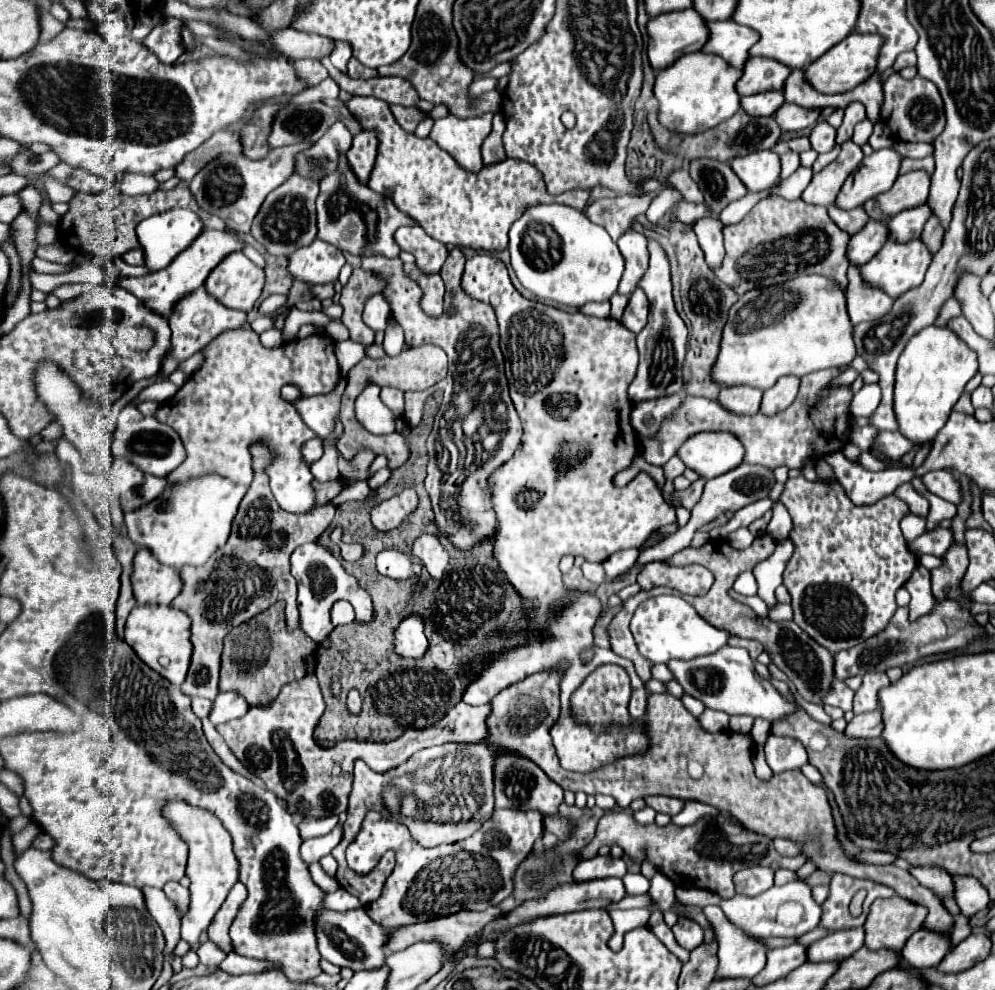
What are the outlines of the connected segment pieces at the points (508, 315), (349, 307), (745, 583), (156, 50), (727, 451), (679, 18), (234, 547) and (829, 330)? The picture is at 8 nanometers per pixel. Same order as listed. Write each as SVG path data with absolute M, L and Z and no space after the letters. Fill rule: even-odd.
M474 255L466 261L466 269L462 275L462 289L470 297L478 301L486 301L496 311L496 317L500 323L500 347L502 347L504 361L506 361L510 397L512 397L512 403L524 427L522 443L518 451L514 453L514 457L490 477L490 485L494 491L494 511L498 517L494 557L504 569L514 589L526 601L536 601L536 613L530 613L530 619L536 621L538 631L542 631L544 621L548 619L550 605L556 600L569 598L568 607L558 615L558 619L554 621L550 629L548 641L544 641L544 637L540 635L532 639L532 645L518 647L514 651L508 651L496 657L482 671L482 675L466 687L462 701L468 705L490 703L494 695L498 695L502 689L510 687L512 683L518 683L536 671L550 669L558 661L564 661L564 659L570 661L572 665L562 679L562 697L560 697L562 713L560 713L558 725L552 727L552 741L554 741L554 747L563 768L578 773L590 773L608 763L614 763L622 756L642 753L644 749L650 747L650 737L643 734L648 691L644 689L644 683L636 675L634 663L618 657L614 651L604 651L604 649L594 651L594 657L588 663L580 659L580 651L592 647L592 627L601 612L602 605L599 599L592 597L589 593L566 589L558 563L562 555L566 553L582 555L586 561L594 561L594 559L606 561L606 557L610 557L610 553L614 551L620 551L626 547L638 549L650 537L650 533L654 533L658 527L664 527L676 521L676 511L664 501L656 481L648 473L644 471L638 473L636 479L622 489L614 487L612 483L612 477L620 469L630 467L638 453L638 435L630 423L632 401L626 393L632 377L636 375L636 367L638 367L636 335L630 333L620 321L612 317L598 319L598 317L588 317L582 313L578 315L578 311L568 313L568 311L560 311L556 307L548 307L538 301L524 299L514 289L508 277L506 265L500 259L494 259L492 255ZM604 663L616 663L624 667L632 679L632 697L628 705L631 723L629 729L611 726L600 733L594 733L590 727L576 725L574 717L570 717L570 695L582 685L582 681L592 673L594 667L600 667Z
M354 269L340 297L340 305L344 307L342 321L350 331L350 339L360 343L370 343L370 329L362 321L362 307L364 299L368 299L370 295L370 289L376 289L376 293L382 291L384 277L378 277L376 273L368 273L364 269Z
M744 573L744 575L740 575L740 577L736 579L736 583L734 583L734 591L745 596L756 595L758 587L756 587L756 579L754 579L754 575L752 575L752 573Z
M164 17L144 39L146 49L154 53L162 63L172 65L182 55L182 21L174 17Z
M696 433L684 441L678 455L700 477L712 479L738 467L744 461L744 447L734 433Z
M692 7L684 11L672 11L648 21L648 37L650 37L648 59L650 59L650 65L658 71L658 69L666 69L686 53L700 51L708 43L708 23Z
M262 441L250 447L254 479L250 491L240 503L238 515L232 523L232 533L224 545L224 555L214 555L200 567L184 565L182 579L184 589L172 601L172 607L182 609L192 619L192 663L188 677L182 683L182 691L190 697L216 699L218 691L218 671L222 655L222 639L240 623L262 613L266 607L278 599L286 601L286 623L288 629L298 627L298 607L296 607L296 581L290 575L290 555L292 551L308 541L316 541L327 529L336 513L332 505L322 505L308 517L298 517L284 513L274 501L268 487L266 467L272 461L272 453Z
M806 275L790 279L784 285L754 289L744 293L728 313L722 335L722 349L712 367L712 379L720 385L750 385L766 391L782 375L804 377L808 373L850 365L856 357L854 325L846 311L846 295L836 281L822 275Z

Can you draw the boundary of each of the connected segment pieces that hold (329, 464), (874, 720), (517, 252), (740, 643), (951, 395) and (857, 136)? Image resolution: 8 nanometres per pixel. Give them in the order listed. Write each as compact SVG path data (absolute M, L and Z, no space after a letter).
M336 419L334 431L328 435L328 439L324 441L324 455L310 463L310 471L316 477L316 481L330 481L330 479L338 479L338 449L334 445L334 441L342 435L342 423Z
M880 709L856 715L846 727L846 735L850 735L850 737L874 737L874 735L880 735L880 733L882 733L882 713L880 713Z
M568 205L526 207L522 217L518 221L514 221L514 225L510 227L508 251L512 255L512 269L518 277L518 281L526 289L530 289L540 299L552 299L552 301L572 307L572 309L578 309L590 301L608 301L616 293L618 283L622 279L622 271L624 271L622 253L620 253L618 245L606 233L606 229L602 229L600 225L594 225L592 221L588 221L588 217L582 211L568 207Z
M730 637L730 645L736 645L736 647L744 647L750 657L756 661L756 657L764 651L764 647L758 643L758 641L748 641L748 639L738 639L738 637Z
M930 325L916 333L898 359L896 387L894 387L894 411L900 425L900 433L910 441L934 441L936 433L948 421L948 415L962 395L964 385L978 373L976 353L962 343L958 335L948 327Z
M870 119L860 121L860 123L856 125L856 129L854 129L854 137L852 137L852 141L854 141L856 145L864 145L864 143L868 143L868 137L872 135L872 127L874 127L874 123L872 123Z

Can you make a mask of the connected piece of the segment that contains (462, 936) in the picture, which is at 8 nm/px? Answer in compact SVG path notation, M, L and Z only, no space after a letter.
M488 907L486 911L458 911L454 915L448 915L448 917L438 917L438 919L430 919L430 921L424 921L424 923L414 923L414 925L406 925L402 927L400 931L396 933L390 933L390 939L388 939L388 945L386 949L390 951L402 951L418 941L442 941L442 945L446 945L446 955L460 949L464 943L468 943L470 939L474 939L488 923L504 917L506 911L502 911L500 907Z

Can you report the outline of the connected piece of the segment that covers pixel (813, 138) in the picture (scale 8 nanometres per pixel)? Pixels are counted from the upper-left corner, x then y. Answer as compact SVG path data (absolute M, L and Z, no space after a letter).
M826 121L818 123L812 133L808 135L810 145L816 153L828 153L834 149L834 137L836 137L836 129L830 127Z

